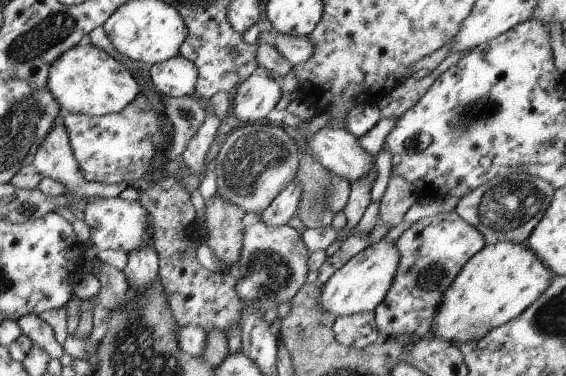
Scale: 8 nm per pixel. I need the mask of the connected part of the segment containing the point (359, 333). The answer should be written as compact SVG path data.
M358 312L335 317L332 332L335 339L346 347L362 349L379 341L373 312Z

